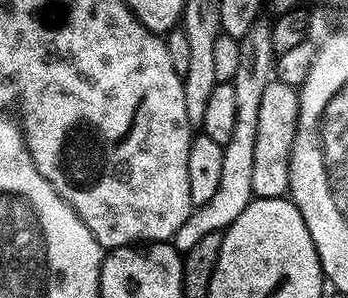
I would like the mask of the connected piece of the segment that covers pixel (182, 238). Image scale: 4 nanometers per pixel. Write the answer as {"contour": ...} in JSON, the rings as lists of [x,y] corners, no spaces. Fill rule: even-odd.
{"contour":[[[258,21],[248,33],[240,39],[239,49],[239,70],[233,78],[233,88],[235,89],[235,130],[231,133],[231,141],[223,144],[223,165],[221,167],[221,180],[219,190],[214,193],[208,201],[203,201],[203,205],[194,207],[187,221],[175,229],[171,240],[178,251],[184,253],[191,250],[194,245],[207,233],[220,231],[224,233],[247,209],[247,205],[253,202],[255,196],[251,189],[251,176],[253,176],[252,166],[255,165],[255,133],[259,133],[259,104],[263,101],[263,89],[267,89],[269,83],[275,79],[275,56],[271,45],[272,26],[268,22]]]}

